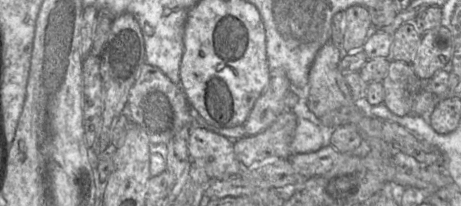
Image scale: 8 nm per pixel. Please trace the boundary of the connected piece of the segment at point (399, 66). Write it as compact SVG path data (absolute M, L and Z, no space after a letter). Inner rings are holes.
M391 61L388 73L382 80L383 104L395 115L411 114L411 106L422 89L422 82L410 63Z

